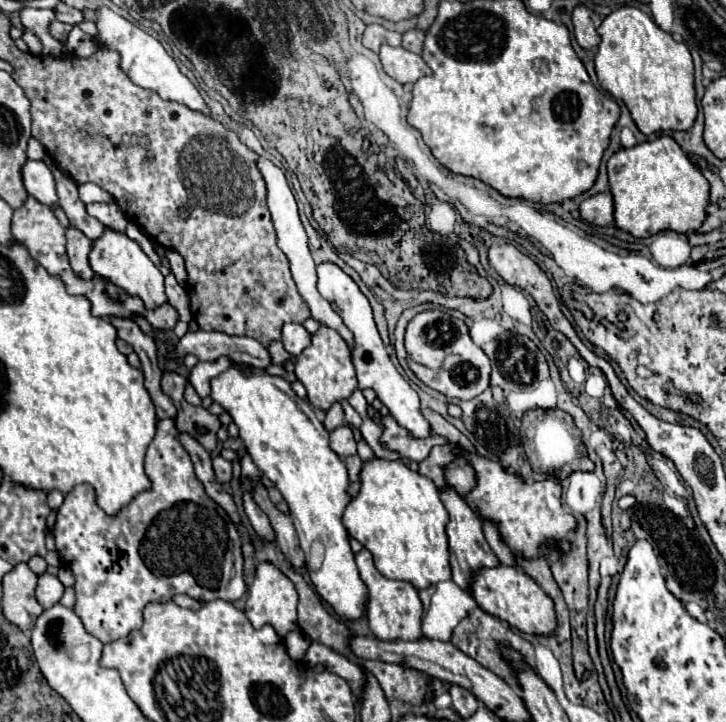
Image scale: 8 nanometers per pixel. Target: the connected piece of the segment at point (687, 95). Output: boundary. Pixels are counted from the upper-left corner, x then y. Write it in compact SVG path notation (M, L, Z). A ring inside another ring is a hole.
M621 6L613 10L603 24L597 28L601 36L599 52L595 56L595 72L599 84L617 100L623 100L643 134L655 132L673 132L673 130L687 130L693 126L697 116L695 104L695 86L693 86L693 58L691 52L683 42L675 42L673 36L661 30L655 20L639 8Z

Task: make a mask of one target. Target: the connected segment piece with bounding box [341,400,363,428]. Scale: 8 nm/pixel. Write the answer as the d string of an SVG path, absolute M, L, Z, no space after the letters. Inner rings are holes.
M343 400L341 404L343 404L343 410L345 410L345 420L347 420L353 428L359 428L359 426L363 424L363 418L357 414L357 410L355 410L347 400Z

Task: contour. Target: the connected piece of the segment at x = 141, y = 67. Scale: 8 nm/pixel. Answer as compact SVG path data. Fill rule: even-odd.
M101 8L97 10L97 26L99 26L99 42L111 50L117 50L121 54L121 68L123 72L141 88L149 88L155 90L161 98L165 100L173 100L177 104L187 106L189 110L201 112L205 116L211 116L209 106L205 104L205 100L201 98L199 90L191 84L191 80L179 70L177 62L169 56L169 52L163 48L163 44L151 36L149 32L145 32L143 28L131 24L129 20L125 20L123 16L111 12L109 8Z

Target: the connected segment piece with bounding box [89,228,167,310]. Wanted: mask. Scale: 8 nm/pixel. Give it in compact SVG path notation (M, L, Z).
M107 228L107 232L93 242L93 250L89 254L89 264L95 274L111 280L115 286L123 288L131 296L139 296L147 310L155 310L167 304L167 296L163 290L163 274L149 260L149 256L137 246L137 242L129 240L123 232L115 232Z

